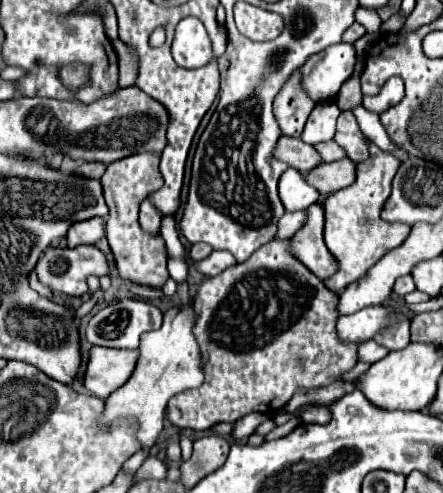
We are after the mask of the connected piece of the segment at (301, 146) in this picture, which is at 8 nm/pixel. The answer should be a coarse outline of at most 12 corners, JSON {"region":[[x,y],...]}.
{"region":[[279,137],[275,159],[307,173],[321,163],[313,145]]}

